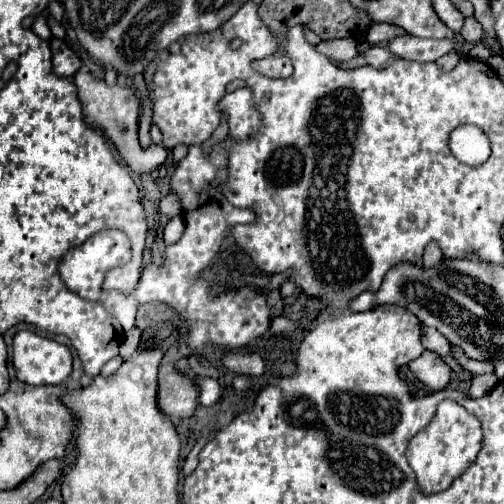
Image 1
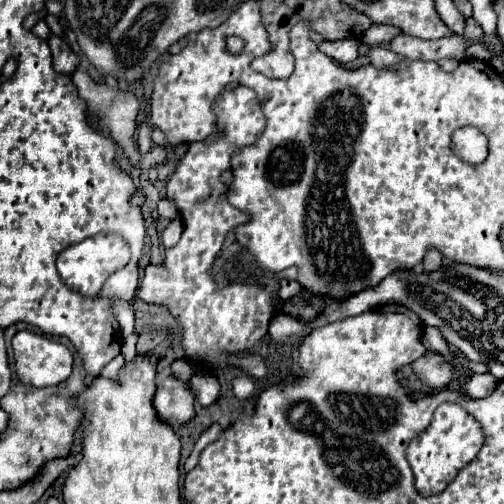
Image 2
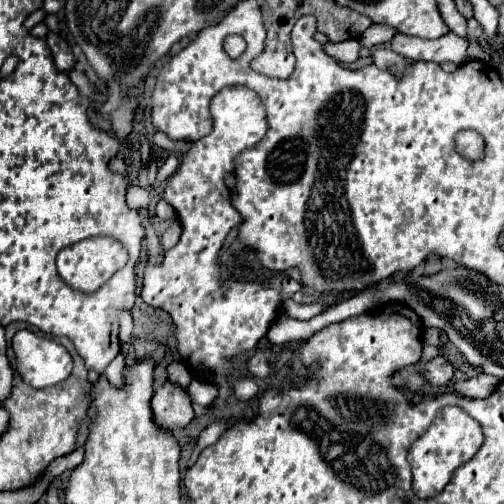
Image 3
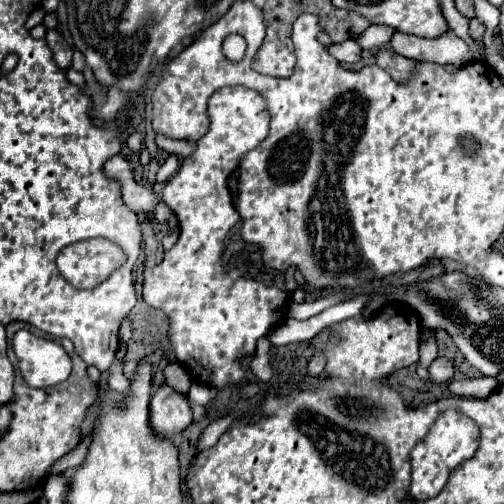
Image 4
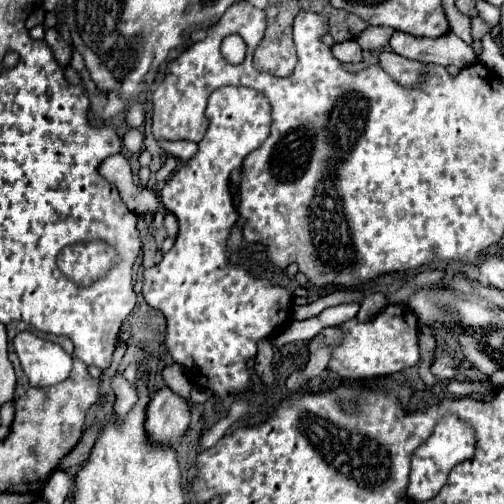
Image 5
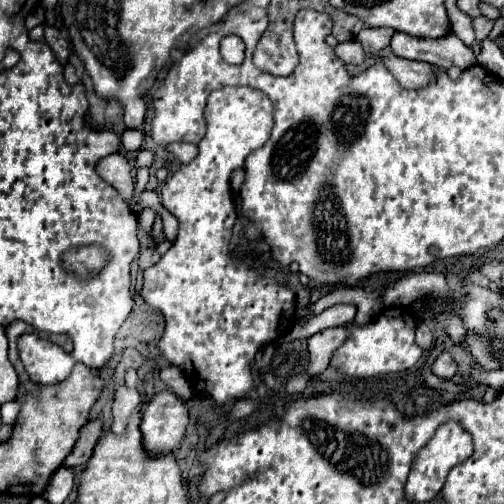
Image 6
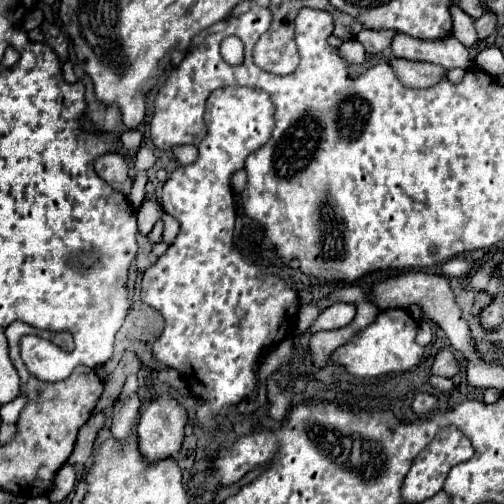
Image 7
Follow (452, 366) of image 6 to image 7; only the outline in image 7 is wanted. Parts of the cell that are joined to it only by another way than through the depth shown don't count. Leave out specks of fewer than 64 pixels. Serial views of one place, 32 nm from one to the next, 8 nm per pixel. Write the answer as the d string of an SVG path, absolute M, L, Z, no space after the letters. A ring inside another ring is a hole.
M440 350L434 364L432 364L432 374L452 378L458 374L458 370L460 370L460 364L456 362L454 354L450 350Z

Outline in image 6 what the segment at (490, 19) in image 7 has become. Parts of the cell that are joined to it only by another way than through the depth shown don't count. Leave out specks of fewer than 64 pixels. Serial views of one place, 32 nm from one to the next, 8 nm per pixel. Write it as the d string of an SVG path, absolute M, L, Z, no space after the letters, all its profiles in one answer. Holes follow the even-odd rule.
M484 16L474 18L474 20L472 20L472 26L474 26L476 40L484 40L484 38L490 34L490 30L492 30L492 22L490 22L490 20L486 20Z

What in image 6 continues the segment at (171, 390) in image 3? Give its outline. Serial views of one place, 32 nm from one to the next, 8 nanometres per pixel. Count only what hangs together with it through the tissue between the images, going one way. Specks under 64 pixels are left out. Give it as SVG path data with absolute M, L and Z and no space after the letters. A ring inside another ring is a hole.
M162 390L144 408L142 436L144 448L158 454L180 446L188 426L188 408L174 392Z

